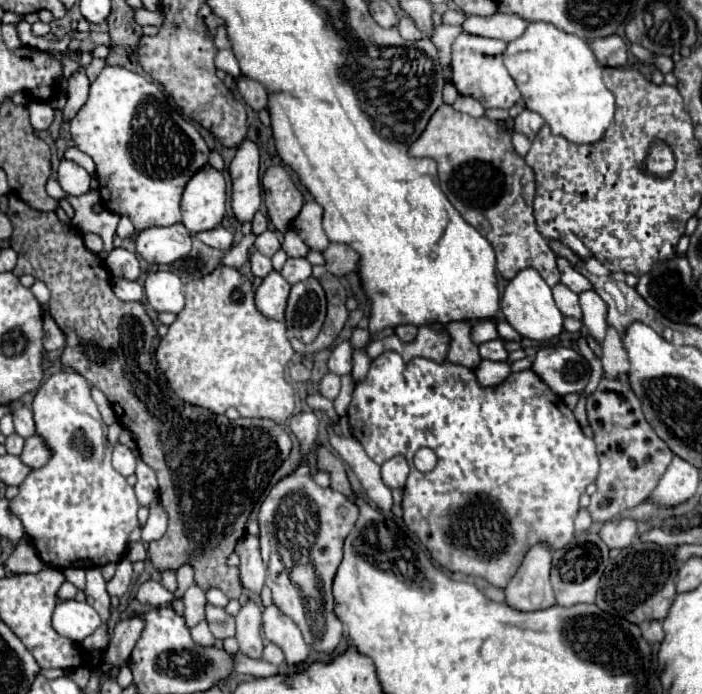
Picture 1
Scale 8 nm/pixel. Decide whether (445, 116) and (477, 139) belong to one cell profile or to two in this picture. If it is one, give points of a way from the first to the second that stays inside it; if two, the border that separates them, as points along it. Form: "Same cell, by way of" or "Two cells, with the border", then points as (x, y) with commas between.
Same cell, by way of (459, 127)

